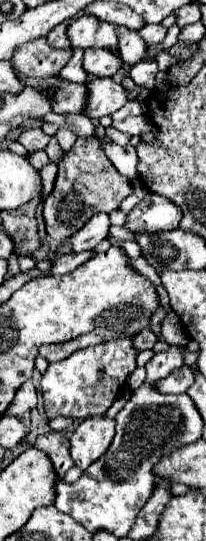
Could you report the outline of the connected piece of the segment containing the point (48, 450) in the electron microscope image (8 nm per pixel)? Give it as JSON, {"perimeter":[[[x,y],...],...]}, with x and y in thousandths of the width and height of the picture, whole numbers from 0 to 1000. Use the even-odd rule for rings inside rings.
{"perimeter":[[[223,800],[223,804],[194,804],[175,811],[165,826],[214,834],[243,845],[262,874],[282,878],[282,885],[311,885],[320,871],[359,860],[350,845],[340,845],[340,819],[330,819],[330,811],[301,800]]]}

